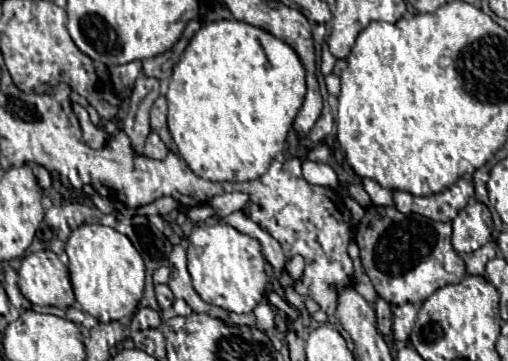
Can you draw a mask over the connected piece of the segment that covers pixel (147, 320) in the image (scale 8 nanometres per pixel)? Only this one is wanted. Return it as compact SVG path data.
M142 307L133 315L133 319L131 319L129 326L131 330L145 330L158 328L161 322L161 317L157 311Z

